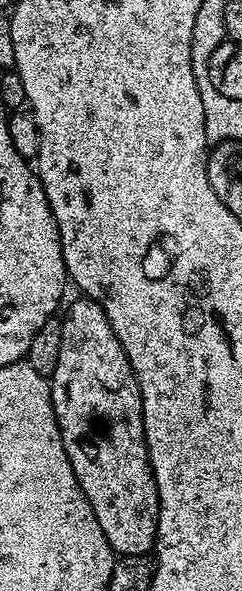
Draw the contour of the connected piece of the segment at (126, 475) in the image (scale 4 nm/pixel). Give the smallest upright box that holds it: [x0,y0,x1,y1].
[50,296,160,556]

